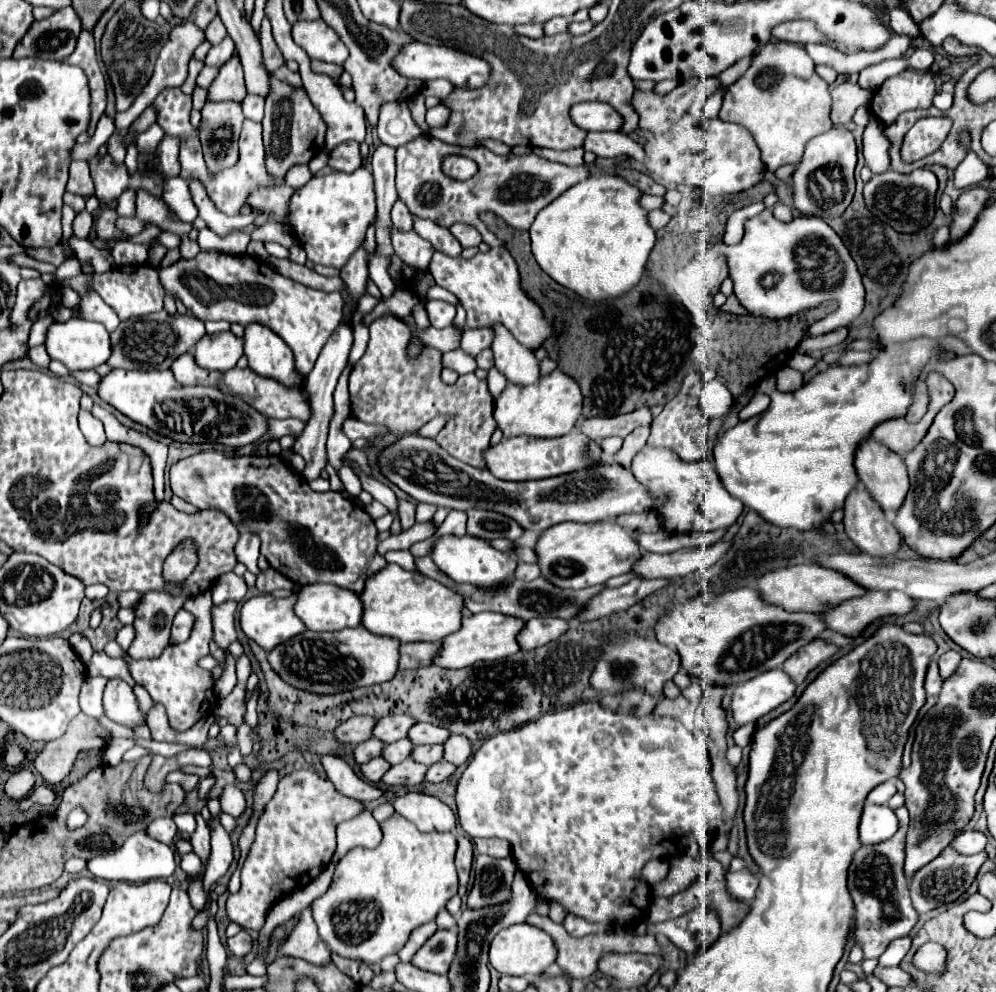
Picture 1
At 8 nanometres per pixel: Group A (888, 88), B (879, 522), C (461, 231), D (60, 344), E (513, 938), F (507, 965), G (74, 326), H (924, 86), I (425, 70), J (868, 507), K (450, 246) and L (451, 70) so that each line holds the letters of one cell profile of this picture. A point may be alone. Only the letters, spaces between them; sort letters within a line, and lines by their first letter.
A H
B J
C
D G
E F
I L
K

